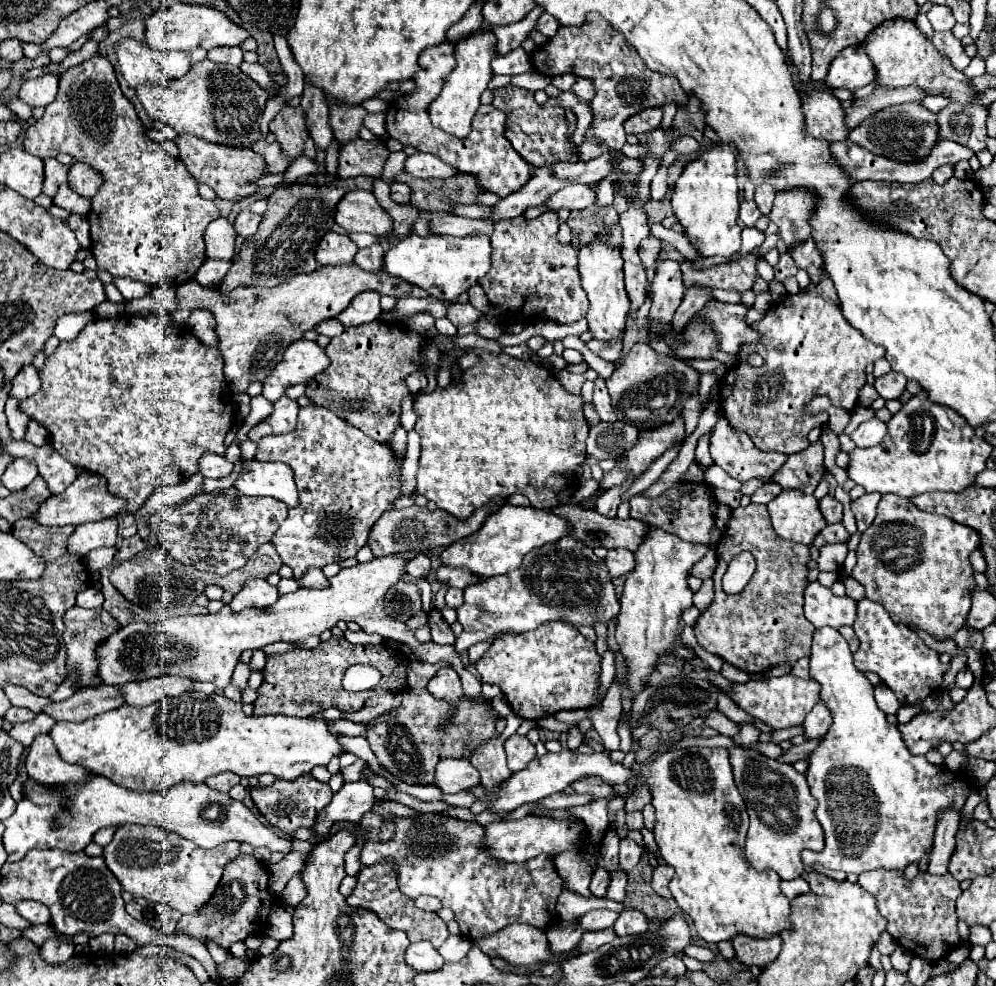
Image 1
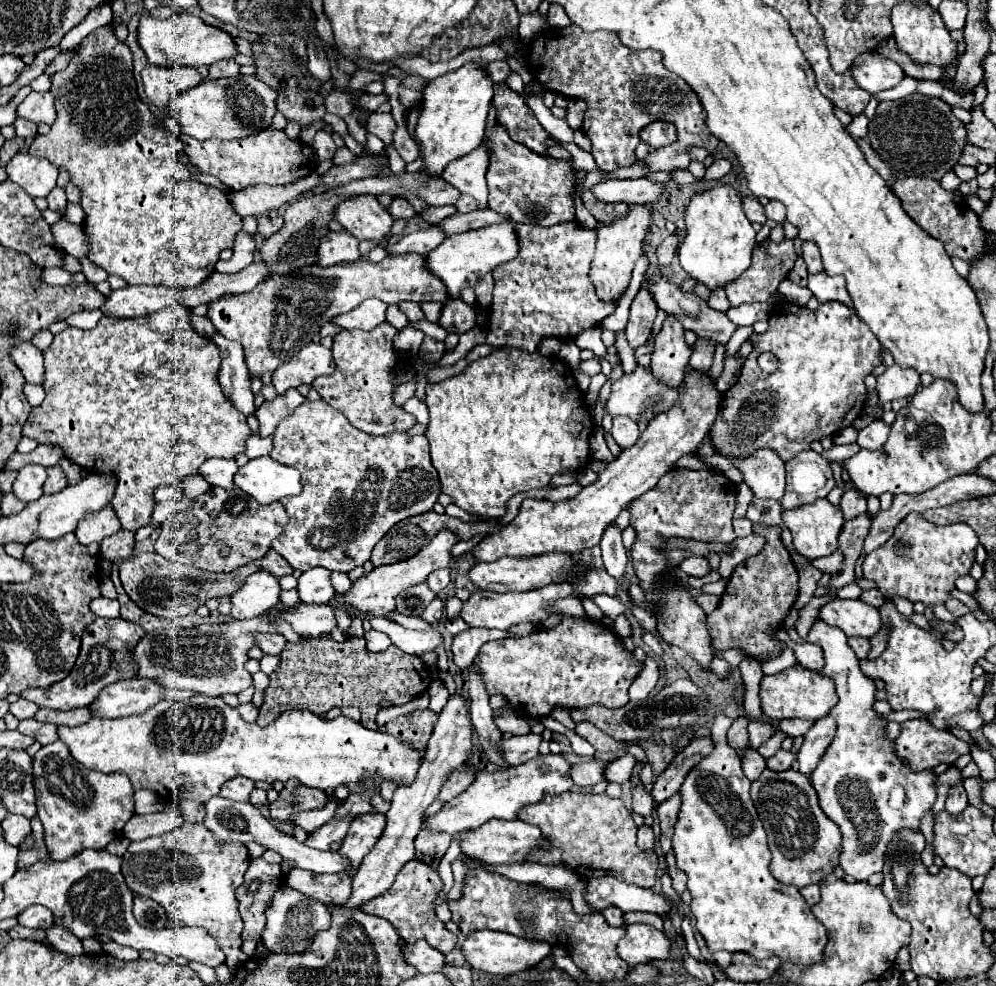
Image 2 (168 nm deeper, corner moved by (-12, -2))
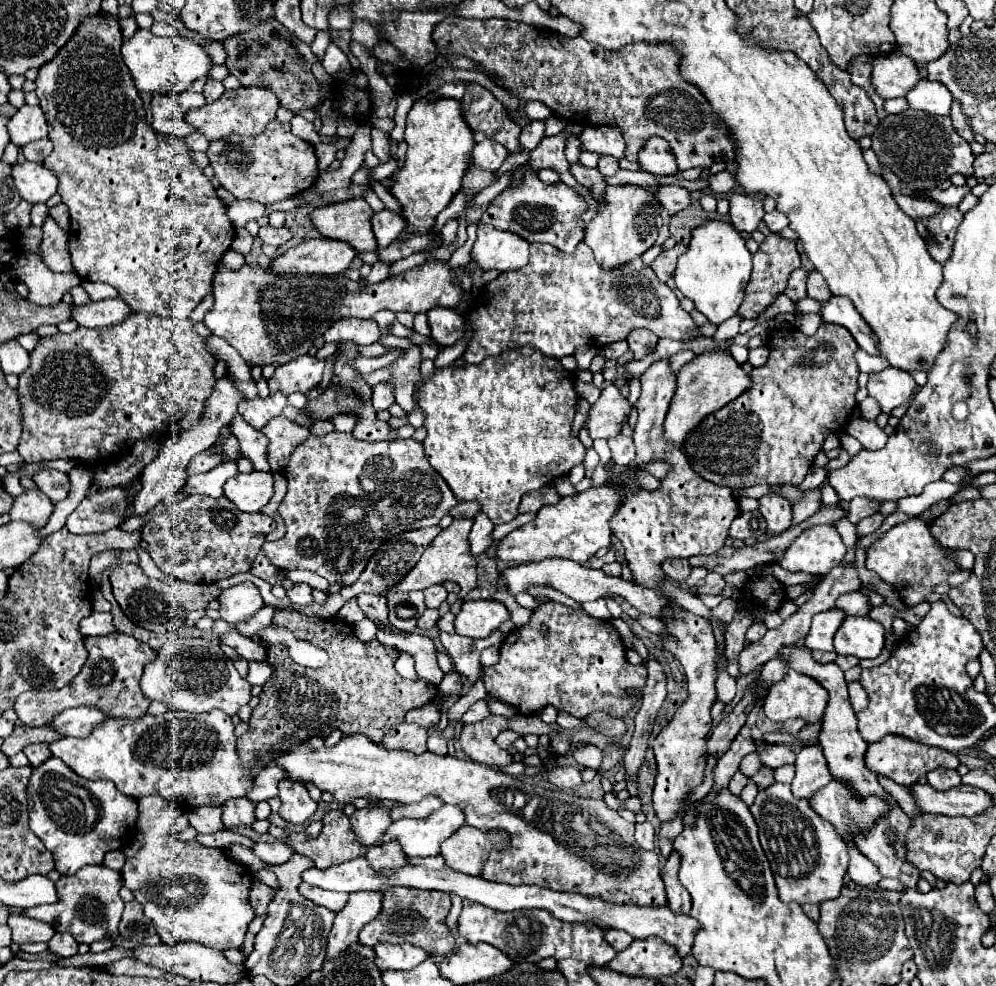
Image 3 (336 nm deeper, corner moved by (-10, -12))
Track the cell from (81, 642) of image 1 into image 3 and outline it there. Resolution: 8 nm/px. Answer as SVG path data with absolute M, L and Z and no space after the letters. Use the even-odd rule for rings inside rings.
M113 631L103 637L87 637L85 645L89 657L81 673L69 685L55 691L31 689L17 697L13 709L19 721L23 721L23 725L27 727L49 725L53 717L57 717L61 711L81 705L95 705L105 713L109 713L111 717L143 717L147 713L151 701L143 695L139 679L143 675L143 667L155 657L155 651L147 643L119 631Z

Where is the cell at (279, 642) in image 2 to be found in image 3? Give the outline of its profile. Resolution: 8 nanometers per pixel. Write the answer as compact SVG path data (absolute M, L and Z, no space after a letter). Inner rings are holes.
M229 631L229 633L221 635L221 643L233 647L247 661L265 661L267 659L267 649L263 645L255 643L249 637L243 637L237 631Z

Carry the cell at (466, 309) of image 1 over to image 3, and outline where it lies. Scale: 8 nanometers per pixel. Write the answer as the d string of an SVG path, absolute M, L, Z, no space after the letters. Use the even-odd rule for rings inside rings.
M431 309L427 317L431 337L445 347L455 345L465 335L465 319L455 309Z

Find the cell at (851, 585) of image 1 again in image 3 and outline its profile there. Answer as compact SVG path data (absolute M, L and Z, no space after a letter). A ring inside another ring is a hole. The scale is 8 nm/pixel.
M883 603L883 605L879 605L879 607L871 607L871 611L869 611L869 617L871 619L875 619L875 621L879 621L883 627L885 627L885 631L889 633L893 627L891 627L891 623L893 623L893 619L897 617L897 609L893 609L891 605L887 605L887 603Z

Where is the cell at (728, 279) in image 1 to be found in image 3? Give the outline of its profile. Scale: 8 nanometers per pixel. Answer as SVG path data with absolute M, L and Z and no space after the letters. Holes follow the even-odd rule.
M779 233L767 235L765 241L759 245L759 251L753 255L753 273L751 273L751 279L745 289L745 299L737 309L737 315L743 319L755 319L769 303L775 301L775 297L779 293L785 291L787 279L797 267L801 267L801 261L799 261L795 241L785 241L785 239L781 239Z

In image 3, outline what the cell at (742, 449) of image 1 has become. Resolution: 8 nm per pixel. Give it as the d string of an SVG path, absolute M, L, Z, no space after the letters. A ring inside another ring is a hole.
M777 493L759 499L759 511L767 519L767 531L773 535L783 533L791 525L791 503Z

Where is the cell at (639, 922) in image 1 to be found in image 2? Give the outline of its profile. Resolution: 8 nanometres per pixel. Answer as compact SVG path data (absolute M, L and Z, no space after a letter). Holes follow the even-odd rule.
M635 923L627 925L627 935L617 945L617 955L629 967L635 967L655 959L669 959L669 949L671 939L663 931L655 929L653 925Z

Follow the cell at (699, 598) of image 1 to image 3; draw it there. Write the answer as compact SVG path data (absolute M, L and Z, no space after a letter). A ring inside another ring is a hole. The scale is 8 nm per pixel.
M813 489L799 503L793 505L793 525L799 525L801 521L809 519L819 507L821 507L821 493L819 489Z

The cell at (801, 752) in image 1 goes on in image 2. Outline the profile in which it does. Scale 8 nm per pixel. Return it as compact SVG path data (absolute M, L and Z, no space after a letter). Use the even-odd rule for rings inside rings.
M779 749L773 757L767 759L767 769L771 769L771 771L787 771L795 759L797 759L797 755L793 755L791 751Z

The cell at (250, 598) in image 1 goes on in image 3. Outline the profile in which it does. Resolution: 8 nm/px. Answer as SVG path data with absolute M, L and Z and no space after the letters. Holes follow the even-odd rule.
M249 581L225 589L217 601L221 603L219 607L221 619L225 619L231 625L239 625L247 621L265 605L259 593L259 587Z

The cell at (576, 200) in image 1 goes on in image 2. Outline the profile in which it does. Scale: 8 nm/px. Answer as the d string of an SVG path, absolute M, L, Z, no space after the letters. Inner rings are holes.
M649 179L603 181L593 187L593 193L599 201L605 201L605 203L623 201L627 205L651 205L659 201L663 193L663 183L649 181Z

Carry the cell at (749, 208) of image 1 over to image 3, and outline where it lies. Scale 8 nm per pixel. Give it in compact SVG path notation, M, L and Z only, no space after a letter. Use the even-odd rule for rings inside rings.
M735 193L729 197L729 217L737 231L753 233L763 221L763 201L757 197L747 197Z

